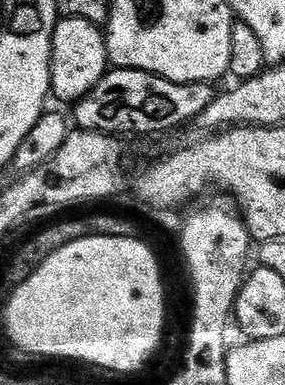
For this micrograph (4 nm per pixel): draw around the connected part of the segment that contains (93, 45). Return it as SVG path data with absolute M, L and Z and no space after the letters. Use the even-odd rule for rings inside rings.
M78 16L58 19L53 27L53 49L49 63L49 86L54 97L61 100L81 100L105 79L110 67L109 51L105 45L104 31Z

